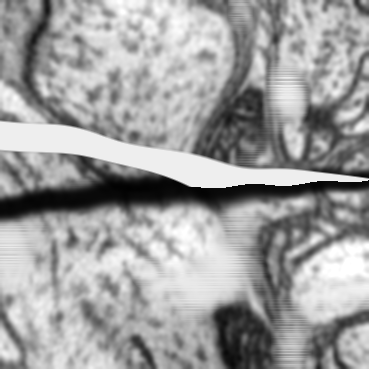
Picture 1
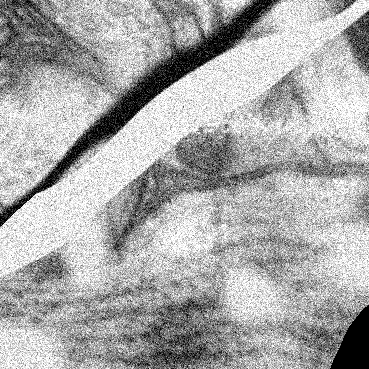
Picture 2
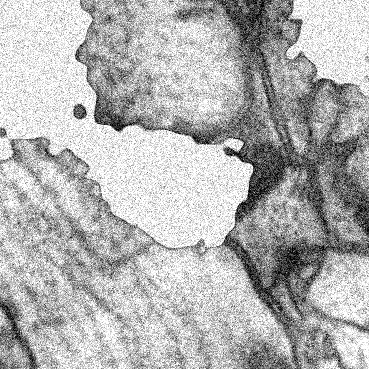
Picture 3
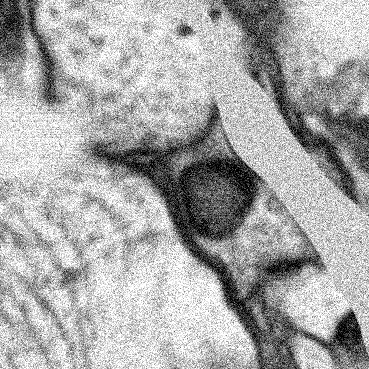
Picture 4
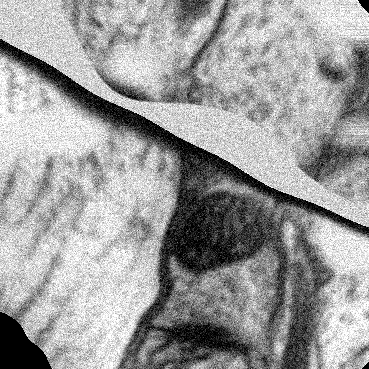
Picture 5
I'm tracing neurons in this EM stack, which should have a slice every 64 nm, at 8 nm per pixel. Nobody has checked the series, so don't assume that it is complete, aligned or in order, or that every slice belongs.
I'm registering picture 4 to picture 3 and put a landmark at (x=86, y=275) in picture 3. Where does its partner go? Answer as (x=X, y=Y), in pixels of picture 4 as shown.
(x=51, y=294)

